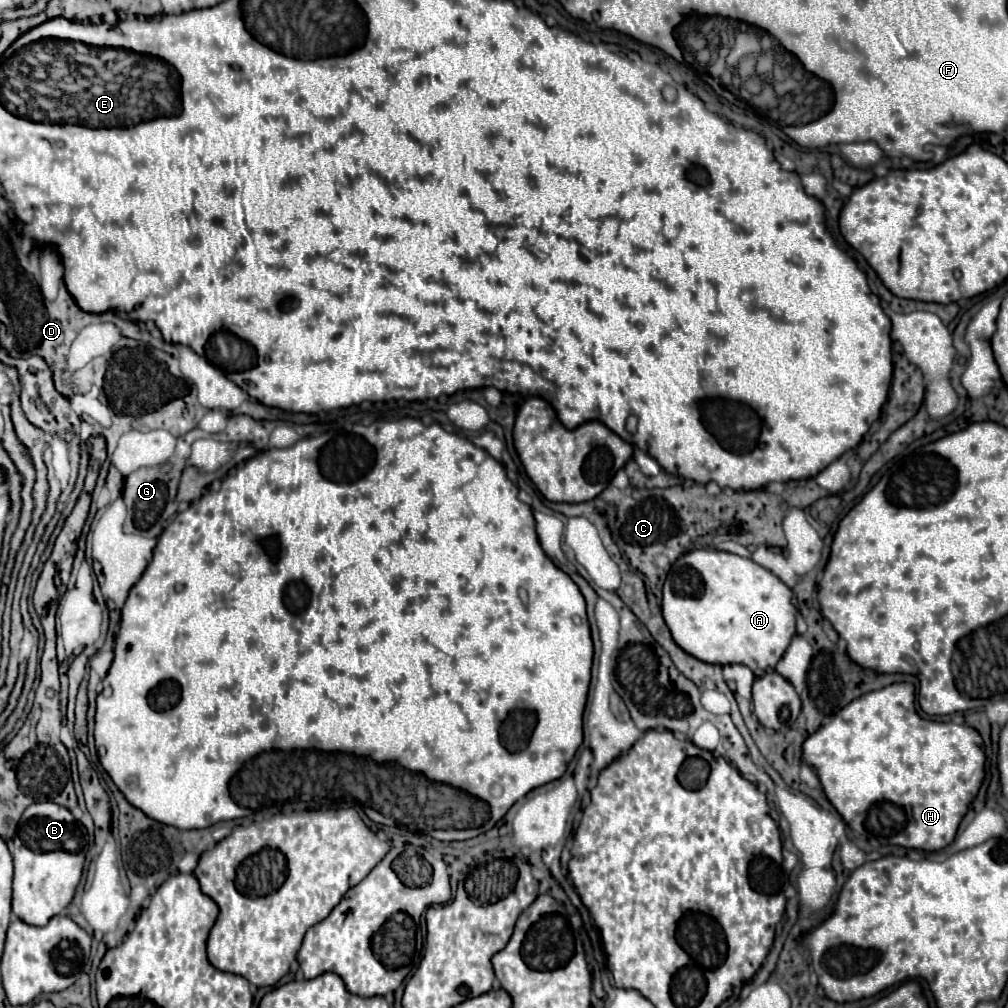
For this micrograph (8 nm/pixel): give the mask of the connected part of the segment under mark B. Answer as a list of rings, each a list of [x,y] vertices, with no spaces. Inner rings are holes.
[[[33,803],[21,817],[13,841],[13,915],[27,925],[43,927],[73,899],[83,875],[87,839],[85,829],[67,807],[57,803]]]

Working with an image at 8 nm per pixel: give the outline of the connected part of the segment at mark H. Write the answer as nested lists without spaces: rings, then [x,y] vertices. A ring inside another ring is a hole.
[[[893,683],[879,691],[861,695],[859,699],[855,699],[855,703],[849,703],[827,725],[823,725],[817,733],[813,733],[803,745],[803,761],[809,763],[817,771],[817,775],[821,779],[821,787],[825,787],[827,799],[833,803],[833,807],[839,811],[839,815],[845,819],[845,823],[855,833],[859,833],[867,839],[877,839],[879,843],[891,843],[891,845],[901,845],[901,847],[909,847],[909,849],[937,851],[937,849],[947,847],[955,839],[955,833],[957,833],[957,827],[959,827],[963,815],[969,811],[969,805],[973,803],[975,795],[981,789],[981,783],[985,779],[985,751],[981,745],[983,745],[983,739],[981,739],[979,731],[969,725],[923,719],[915,709],[915,687],[911,683]]]

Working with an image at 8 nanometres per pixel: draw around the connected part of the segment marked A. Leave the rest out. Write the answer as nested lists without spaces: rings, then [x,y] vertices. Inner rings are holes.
[[[689,551],[679,557],[677,579],[671,581],[673,595],[663,595],[663,617],[679,647],[691,657],[711,665],[743,663],[755,675],[763,675],[767,669],[775,669],[777,661],[787,651],[797,629],[797,609],[791,603],[793,591],[769,569],[755,561],[729,553],[729,551]]]

